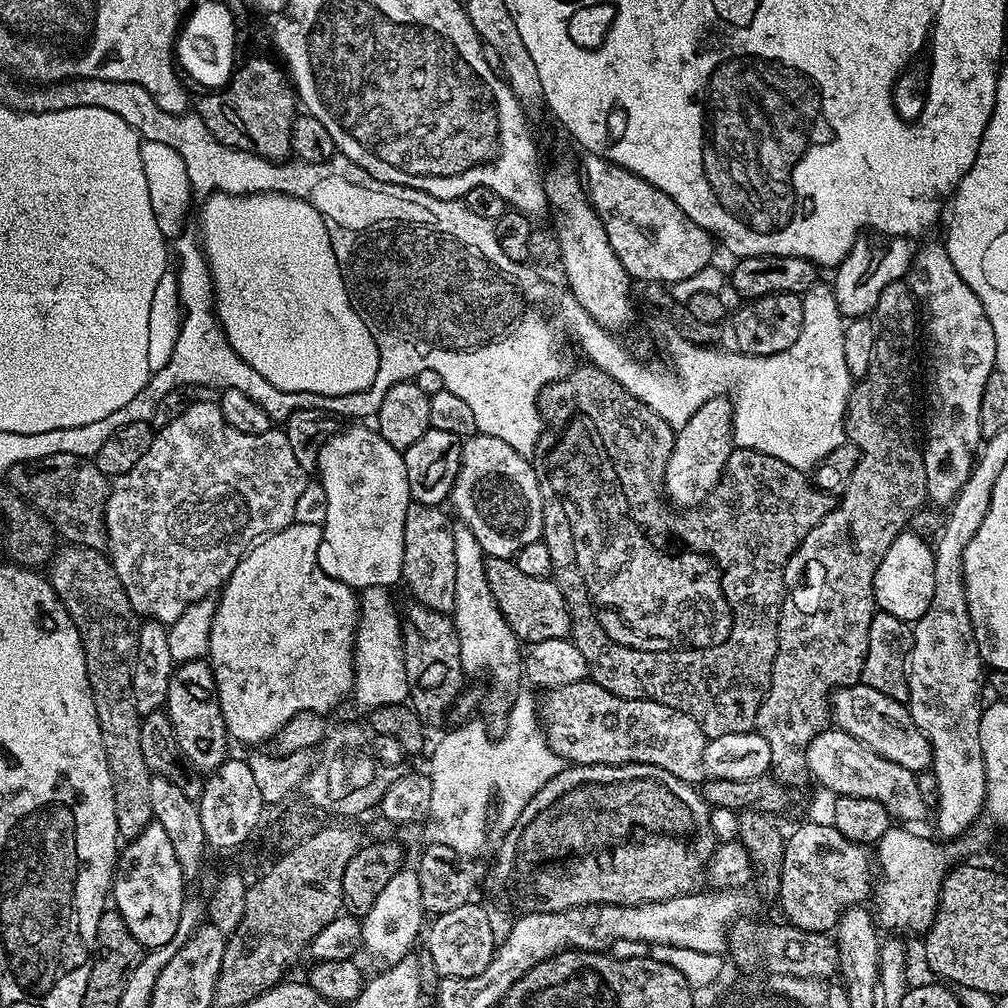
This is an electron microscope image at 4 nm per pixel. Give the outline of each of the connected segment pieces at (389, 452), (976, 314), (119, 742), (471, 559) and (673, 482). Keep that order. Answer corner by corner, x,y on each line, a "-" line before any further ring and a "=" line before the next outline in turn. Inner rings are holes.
352,426
336,435
333,433
317,456
318,482
326,490
327,500
326,522
322,525
323,542
318,550
319,566
328,577
353,590
390,588
401,581
406,510
412,503
403,453
390,446
379,431
369,428
=
943,243
917,247
914,252
914,270
909,271
906,283
912,289
913,297
919,307
928,315
928,344
932,347
932,381
928,384
928,441
923,441
922,451
926,466
926,490
931,503
948,506
963,488
974,465
974,457
981,443
980,419
978,410
982,410
982,390
986,382
994,375
996,367
996,347
994,330
982,302
962,282
962,278
948,257
948,249
=
68,544
59,549
51,568
52,588
64,603
82,642
88,685
94,698
106,762
110,766
120,840
134,840
154,820
150,802
150,782
154,773
146,766
146,758
142,758
142,717
136,709
132,689
141,621
130,606
130,598
126,598
126,590
122,590
122,582
118,582
111,559
101,549
=
462,523
453,525
455,560
455,610
453,624
459,636
459,652
467,675
486,672
490,688
484,700
484,712
492,720
503,721
511,708
513,694
522,682
524,656
521,641
507,624
488,588
485,578
485,554
478,540
=
725,395
714,396
704,402
676,432
676,442
664,471
664,496
667,503
677,509
687,510
707,499
719,482
733,447
731,399

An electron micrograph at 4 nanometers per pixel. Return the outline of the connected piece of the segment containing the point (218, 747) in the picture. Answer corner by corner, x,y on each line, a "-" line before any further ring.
201,658
175,665
166,711
174,726
180,755
189,769
200,774
211,774
215,768
222,766
224,760
229,759
230,737
220,713
220,699
216,693
212,665
207,659

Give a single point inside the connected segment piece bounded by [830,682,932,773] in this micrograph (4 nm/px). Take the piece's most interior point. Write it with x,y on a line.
882,723

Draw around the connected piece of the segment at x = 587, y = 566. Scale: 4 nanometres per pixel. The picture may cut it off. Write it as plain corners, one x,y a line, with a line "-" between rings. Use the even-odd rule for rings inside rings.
624,500
586,502
584,508
600,508
586,516
570,518
574,534
574,549
577,555
578,574
586,582
588,598
596,613
596,620
613,644
621,644
643,652
674,652
682,648
709,648
718,646
721,636
704,636
708,624
716,628
716,620
708,620
708,608
725,608
728,603
721,589
720,567
711,556
702,552
684,550
679,557
671,556
648,540
643,528
636,524

